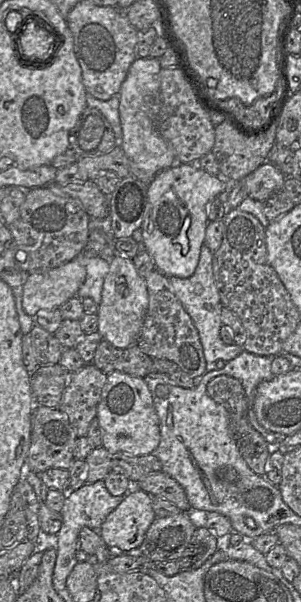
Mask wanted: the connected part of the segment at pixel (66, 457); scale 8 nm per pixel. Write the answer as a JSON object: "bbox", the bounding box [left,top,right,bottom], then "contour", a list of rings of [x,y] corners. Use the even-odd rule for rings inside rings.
{"bbox":[22,406,77,478],"contour":[[[38,406],[32,414],[31,445],[22,467],[22,476],[27,478],[29,472],[40,475],[52,468],[67,469],[71,467],[75,456],[77,434],[69,422],[68,416],[59,408]]]}

